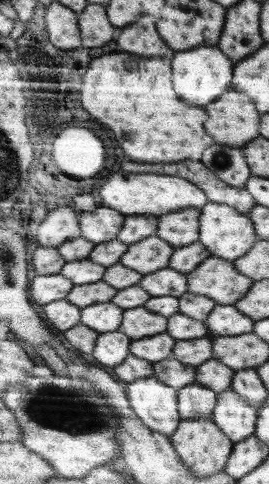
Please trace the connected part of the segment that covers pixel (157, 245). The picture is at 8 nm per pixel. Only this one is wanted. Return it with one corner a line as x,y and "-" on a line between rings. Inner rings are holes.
148,236
148,238
128,246
126,254
120,258
120,264
124,264
126,268
132,268
136,272
150,274
160,268
166,268
170,256
172,256
170,244
166,244
158,236

